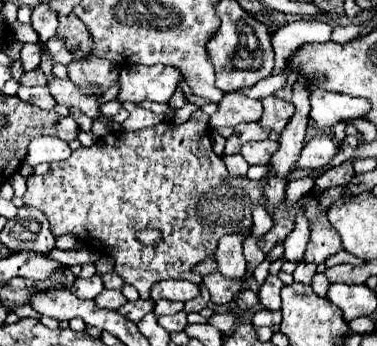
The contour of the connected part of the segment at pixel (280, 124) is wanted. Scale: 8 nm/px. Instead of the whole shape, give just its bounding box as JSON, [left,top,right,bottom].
[257,95,293,141]

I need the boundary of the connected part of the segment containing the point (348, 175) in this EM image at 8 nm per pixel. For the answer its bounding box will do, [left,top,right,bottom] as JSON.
[315,161,353,191]

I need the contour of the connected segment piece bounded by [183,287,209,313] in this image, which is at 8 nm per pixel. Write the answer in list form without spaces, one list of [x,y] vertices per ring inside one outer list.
[[[201,287],[201,295],[199,295],[197,299],[185,301],[185,309],[183,309],[183,311],[185,311],[185,313],[191,313],[191,311],[195,311],[195,313],[197,313],[197,311],[201,311],[207,303],[209,303],[209,291]]]

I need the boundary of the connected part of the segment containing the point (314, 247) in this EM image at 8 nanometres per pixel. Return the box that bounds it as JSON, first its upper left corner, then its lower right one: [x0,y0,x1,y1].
[305,191,343,263]

